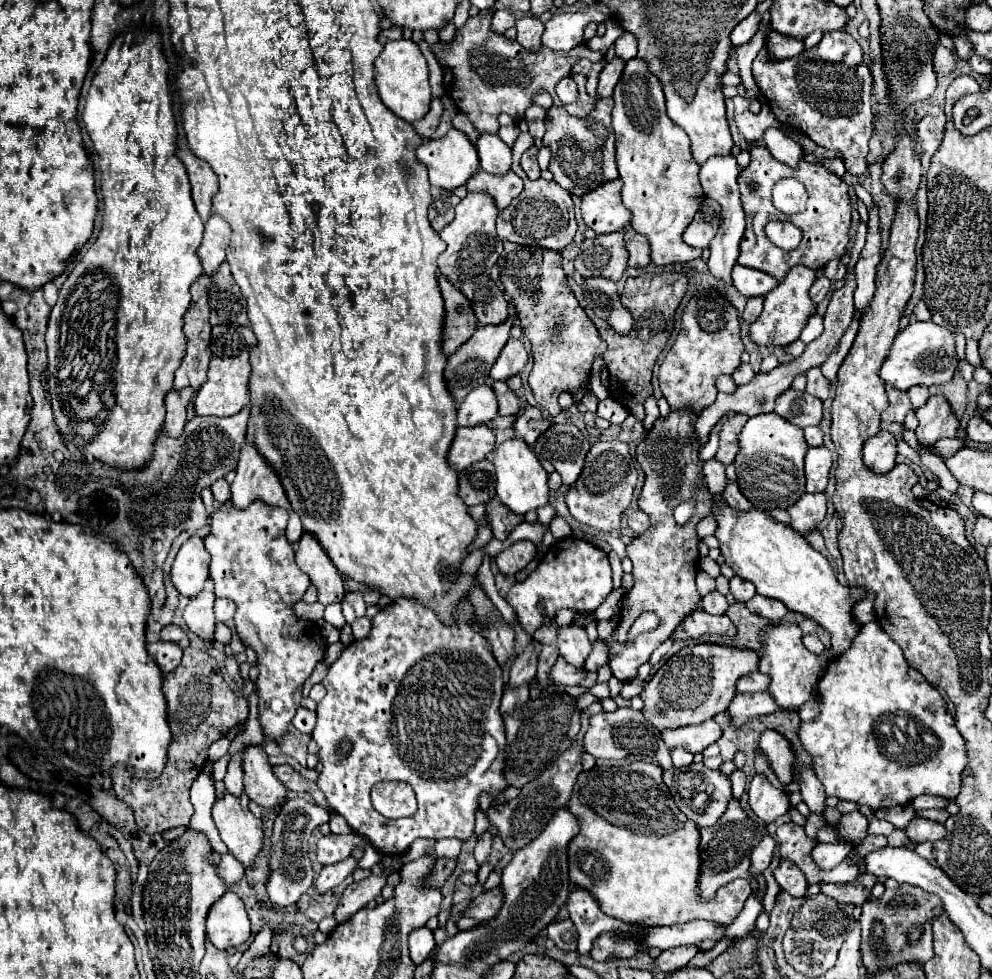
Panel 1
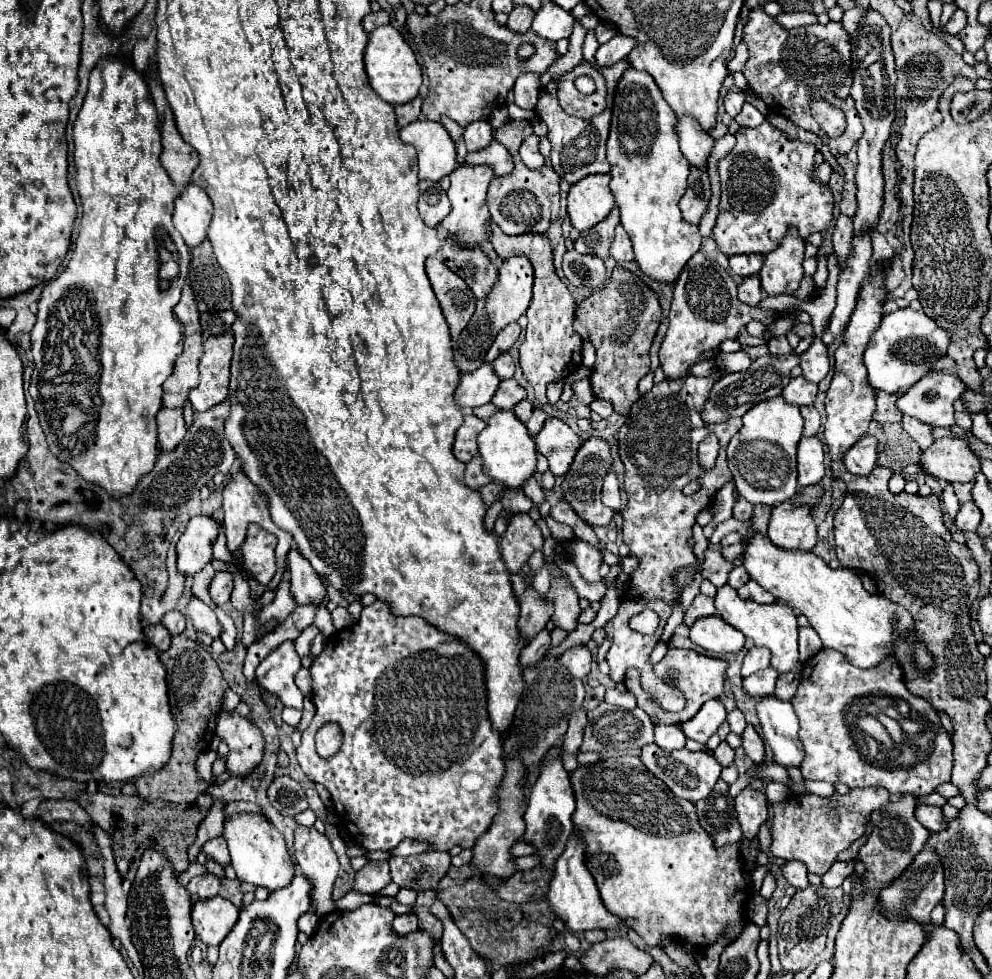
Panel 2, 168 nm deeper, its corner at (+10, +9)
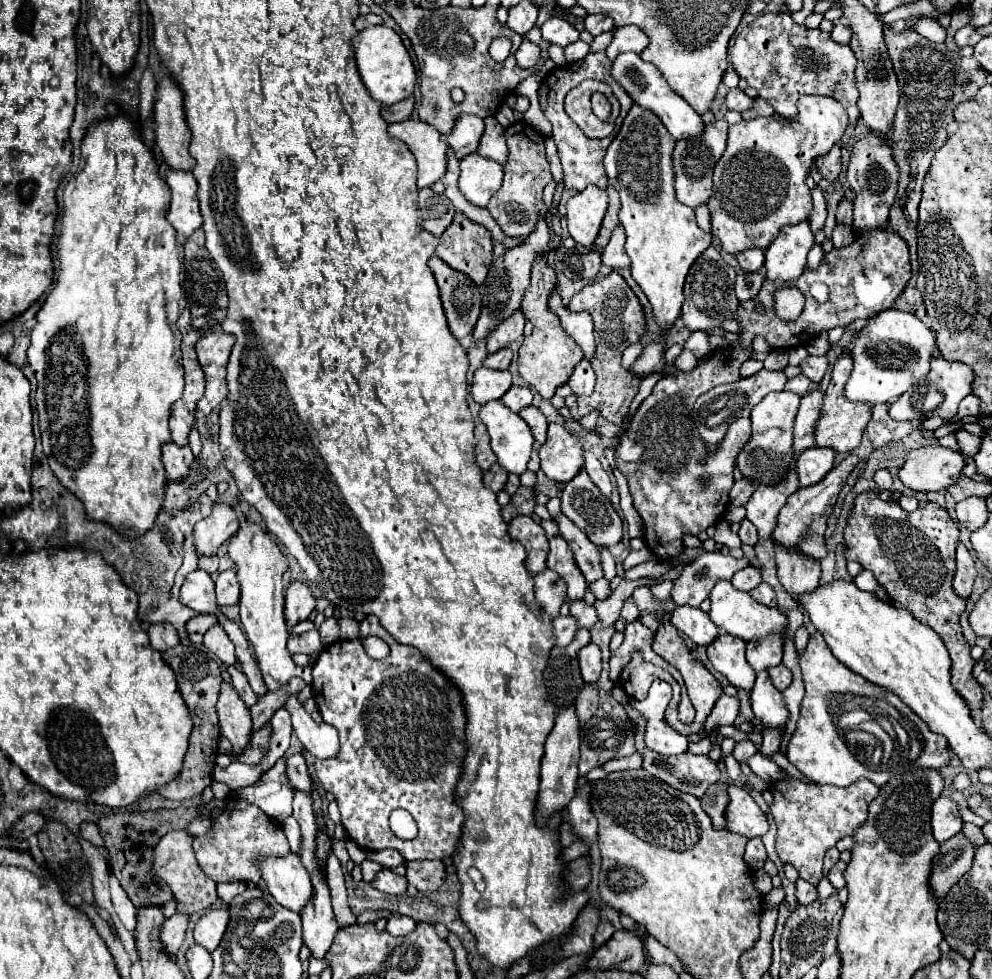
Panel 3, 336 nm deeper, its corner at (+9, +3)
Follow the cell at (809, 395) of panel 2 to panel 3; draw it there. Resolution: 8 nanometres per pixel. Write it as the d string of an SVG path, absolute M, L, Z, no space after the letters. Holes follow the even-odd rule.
M797 375L797 377L793 377L793 379L789 379L787 381L787 385L785 385L785 389L787 391L793 391L793 393L797 393L797 395L807 395L807 393L811 393L811 391L815 391L819 385L815 383L815 381L811 381L811 379L807 379L805 375Z

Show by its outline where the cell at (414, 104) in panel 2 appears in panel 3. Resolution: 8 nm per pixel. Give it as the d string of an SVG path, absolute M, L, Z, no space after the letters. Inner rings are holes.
M409 97L405 101L399 101L397 105L383 105L381 115L385 117L387 123L395 123L395 121L405 121L411 117L415 107L415 97Z

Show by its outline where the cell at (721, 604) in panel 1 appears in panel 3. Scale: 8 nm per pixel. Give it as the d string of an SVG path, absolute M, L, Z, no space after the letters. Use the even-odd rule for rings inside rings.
M675 607L671 623L697 645L709 645L719 635L719 629L711 621L709 613L699 607Z

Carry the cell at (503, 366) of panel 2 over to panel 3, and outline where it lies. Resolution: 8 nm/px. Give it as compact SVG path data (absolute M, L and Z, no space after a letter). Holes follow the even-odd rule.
M505 347L505 349L499 349L499 351L493 353L493 355L487 355L487 359L485 359L483 365L485 365L487 369L497 369L497 371L509 369L509 365L511 365L511 349Z

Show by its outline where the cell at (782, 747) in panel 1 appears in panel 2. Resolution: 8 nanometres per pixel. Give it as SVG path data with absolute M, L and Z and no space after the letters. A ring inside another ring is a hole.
M746 725L744 733L742 733L742 749L744 753L754 761L754 763L760 763L764 759L764 743L762 739L758 737L758 733L754 731L752 725Z

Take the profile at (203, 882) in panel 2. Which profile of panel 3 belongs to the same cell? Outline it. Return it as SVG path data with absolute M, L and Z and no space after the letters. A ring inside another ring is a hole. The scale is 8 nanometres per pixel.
M175 913L173 917L169 917L165 921L163 931L161 931L161 943L163 943L163 947L167 949L169 955L175 955L179 951L179 947L183 945L189 919L191 917L187 913Z

